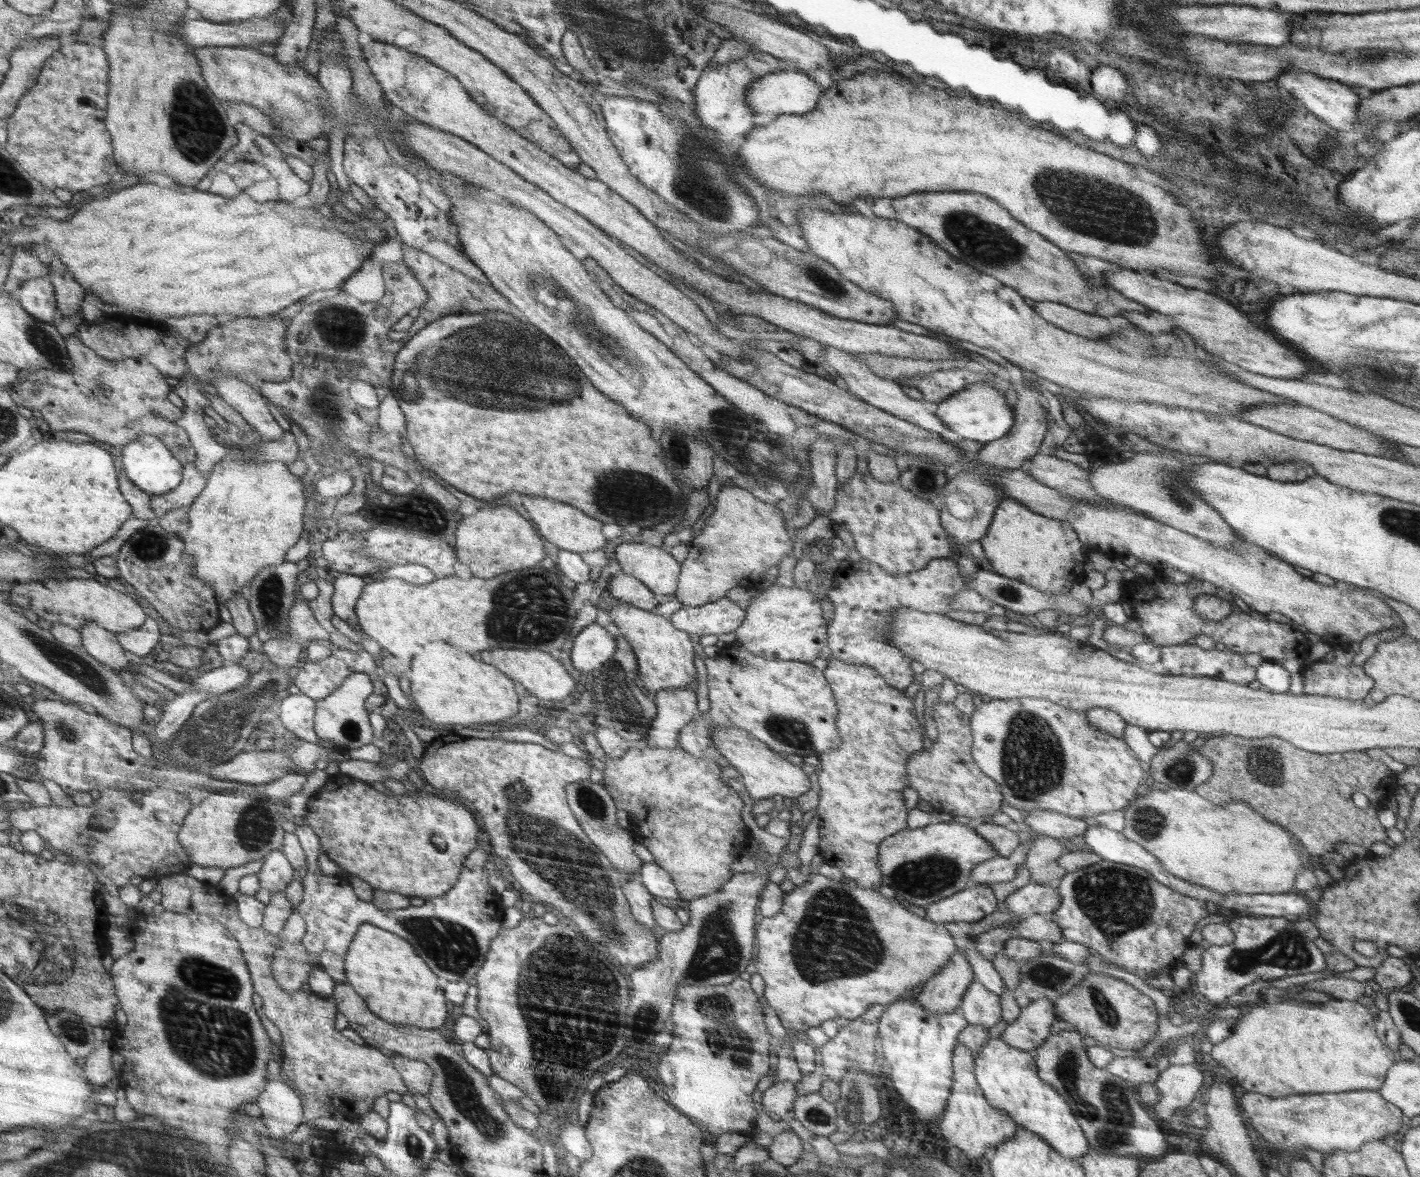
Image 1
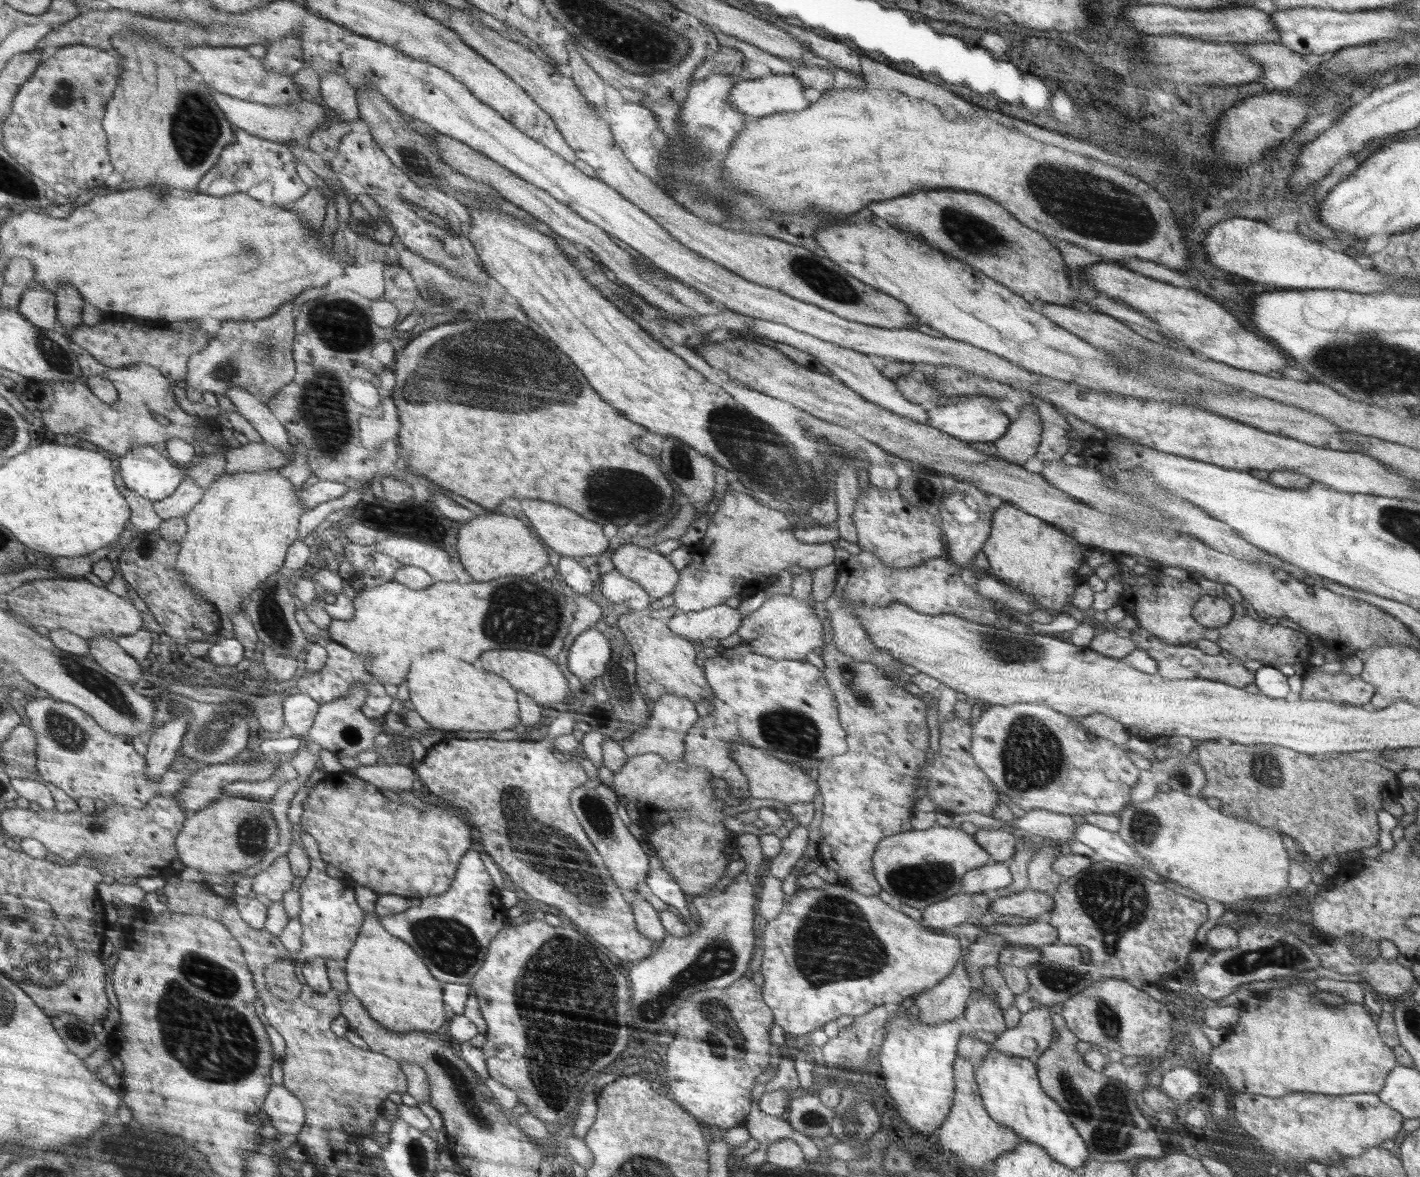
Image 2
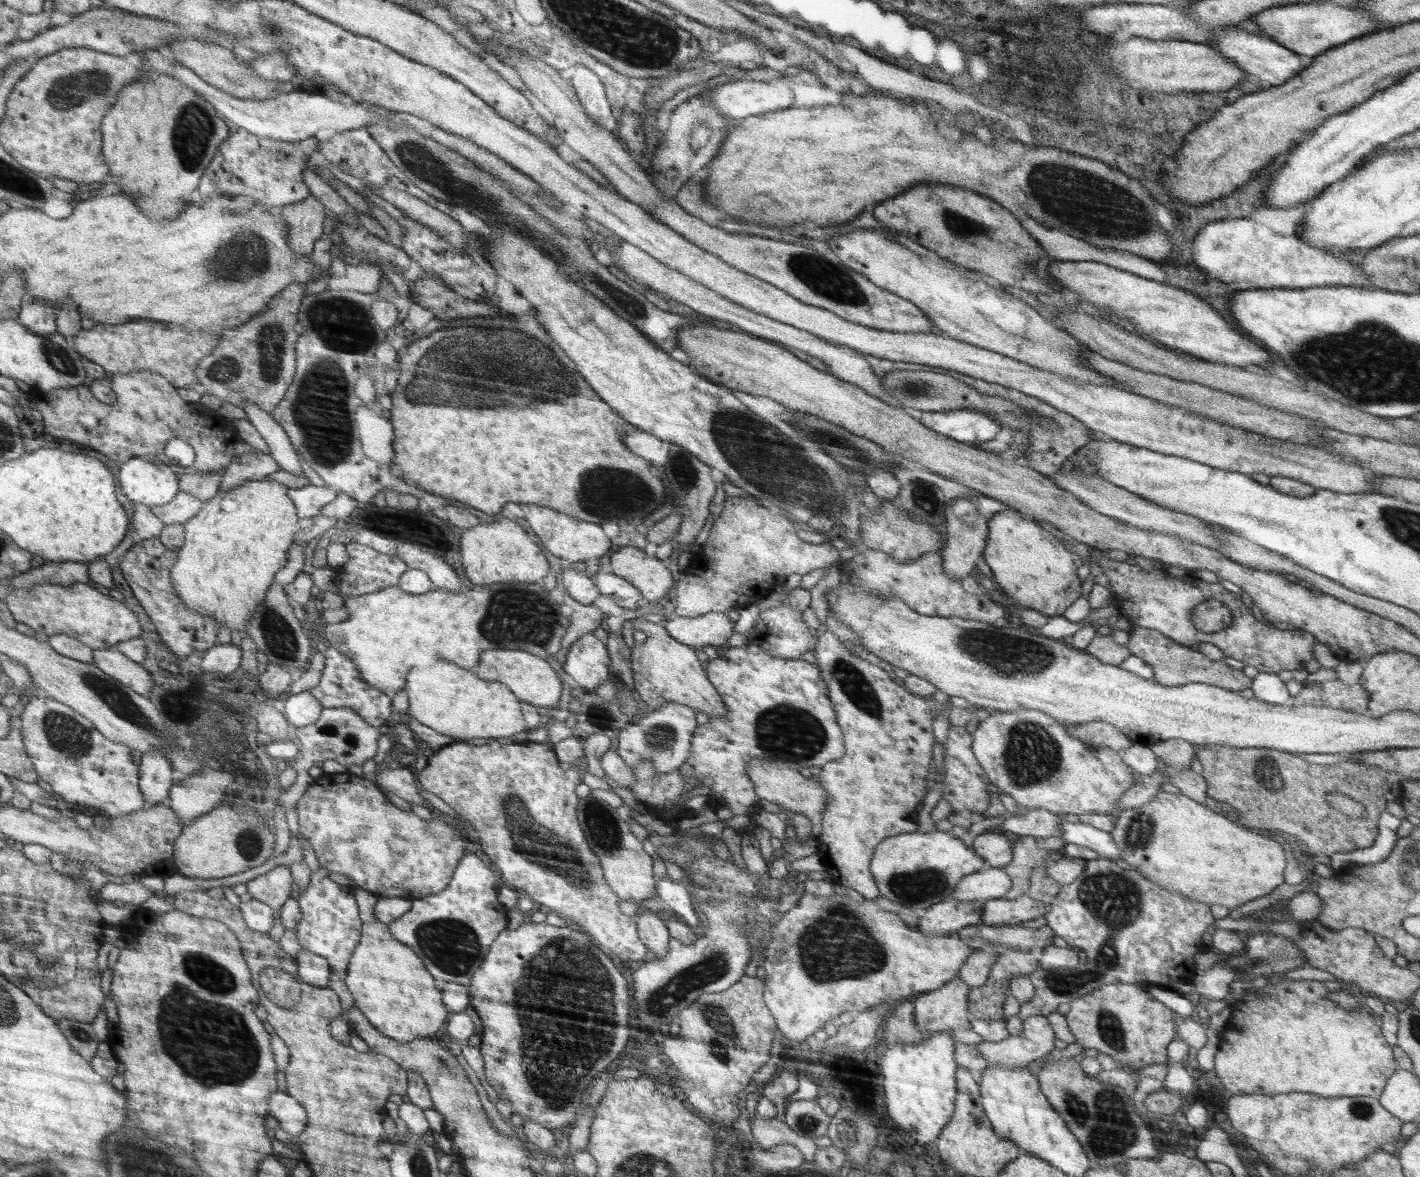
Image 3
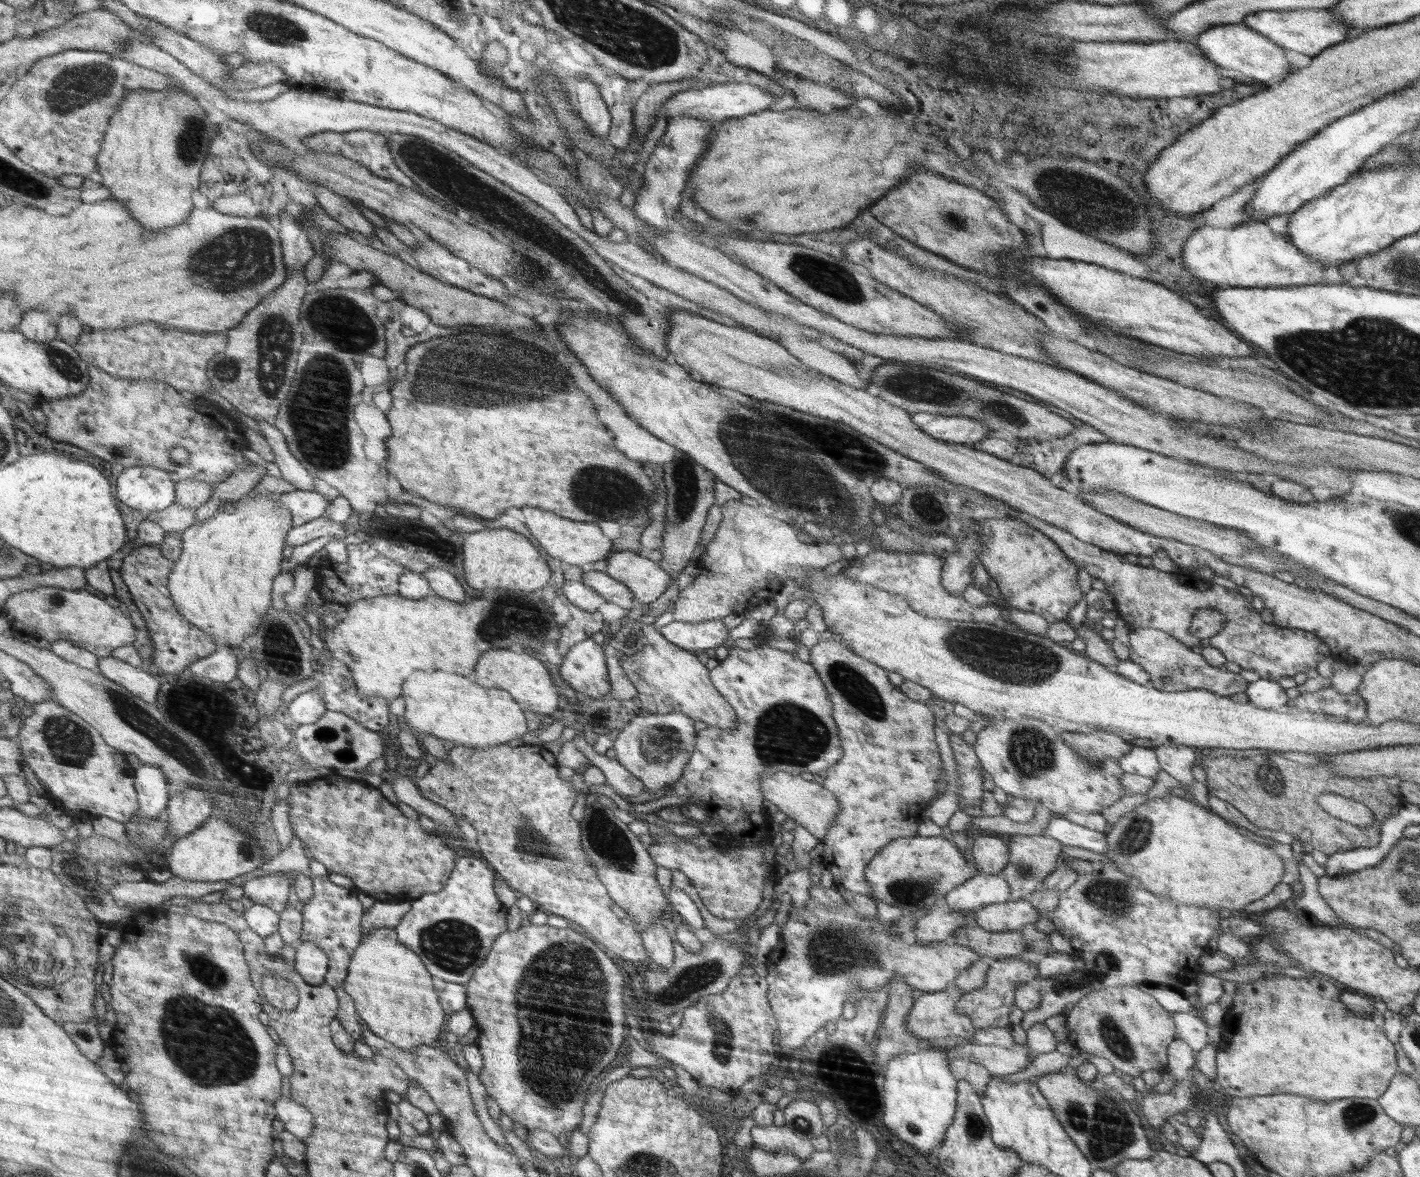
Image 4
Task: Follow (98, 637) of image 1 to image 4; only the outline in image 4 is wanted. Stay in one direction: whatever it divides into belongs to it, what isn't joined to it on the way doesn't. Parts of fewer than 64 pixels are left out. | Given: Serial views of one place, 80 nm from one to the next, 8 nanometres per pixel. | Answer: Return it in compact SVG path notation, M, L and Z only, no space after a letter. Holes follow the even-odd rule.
M113 655L100 656L98 671L124 688L128 688L134 696L141 697L148 704L156 702L160 683L153 675L146 673L140 667L128 664Z

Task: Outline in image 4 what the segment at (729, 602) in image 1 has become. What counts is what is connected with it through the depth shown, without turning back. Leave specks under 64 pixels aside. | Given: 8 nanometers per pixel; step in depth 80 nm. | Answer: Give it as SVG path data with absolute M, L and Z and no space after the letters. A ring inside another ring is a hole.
M723 619L707 620L706 622L672 621L659 630L662 636L672 644L685 648L690 652L716 648L729 641L729 629Z

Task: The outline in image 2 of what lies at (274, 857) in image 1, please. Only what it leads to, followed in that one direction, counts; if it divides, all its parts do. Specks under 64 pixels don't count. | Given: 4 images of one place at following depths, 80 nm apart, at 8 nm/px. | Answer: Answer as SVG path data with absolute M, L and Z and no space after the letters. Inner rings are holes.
M284 855L252 878L252 890L258 896L266 896L272 902L281 902L284 893L292 888L292 881L295 876L291 871L288 857Z

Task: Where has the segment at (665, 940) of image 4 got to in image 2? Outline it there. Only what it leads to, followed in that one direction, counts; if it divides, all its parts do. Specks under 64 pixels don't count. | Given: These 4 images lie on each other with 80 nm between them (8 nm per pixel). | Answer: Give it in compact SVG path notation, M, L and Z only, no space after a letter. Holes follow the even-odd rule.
M637 889L635 892L630 892L629 895L638 932L644 937L654 940L654 943L662 943L667 933L660 924L659 912L645 899L646 890Z

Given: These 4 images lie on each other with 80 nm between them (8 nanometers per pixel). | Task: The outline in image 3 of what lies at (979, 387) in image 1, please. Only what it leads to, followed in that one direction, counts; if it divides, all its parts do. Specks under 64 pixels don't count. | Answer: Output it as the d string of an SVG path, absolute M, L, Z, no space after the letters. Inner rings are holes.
M976 408L942 412L923 411L919 420L934 432L940 432L968 445L988 442L1002 429L1001 421L989 416L988 413L978 412Z

